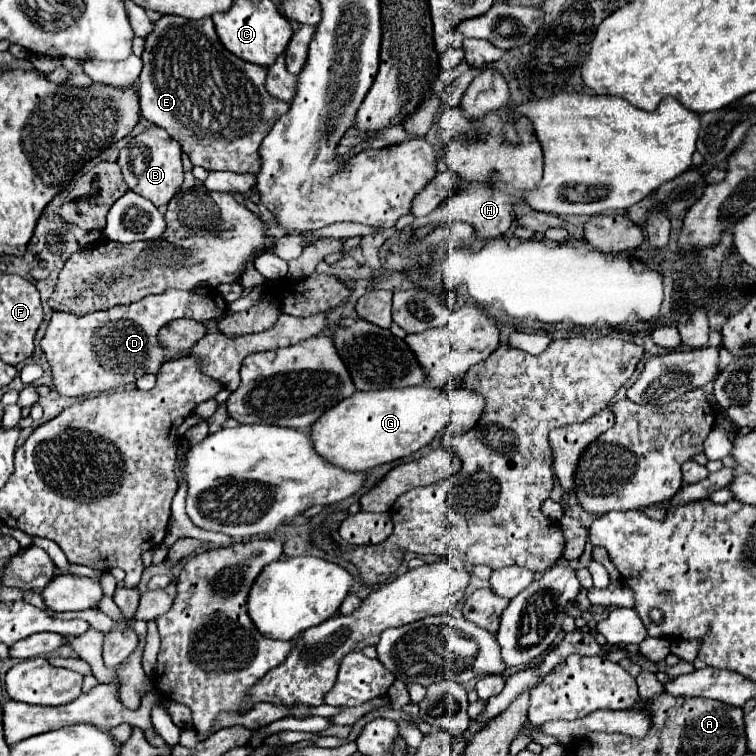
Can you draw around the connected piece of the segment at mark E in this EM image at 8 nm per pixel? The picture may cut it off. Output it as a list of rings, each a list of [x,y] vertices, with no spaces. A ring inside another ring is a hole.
[[[162,16],[154,22],[154,30],[146,36],[142,62],[144,68],[138,84],[140,112],[148,122],[154,122],[178,140],[194,166],[202,166],[206,170],[230,170],[238,174],[260,170],[260,142],[274,122],[290,108],[284,100],[268,94],[264,86],[268,68],[258,64],[254,66],[228,52],[214,30],[212,18],[186,20],[182,16]]]

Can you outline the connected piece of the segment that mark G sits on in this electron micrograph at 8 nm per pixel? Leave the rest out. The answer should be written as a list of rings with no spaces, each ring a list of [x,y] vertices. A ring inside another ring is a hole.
[[[430,384],[412,388],[356,391],[354,396],[330,408],[316,424],[312,424],[314,448],[328,462],[344,470],[370,470],[374,466],[400,460],[424,446],[428,446],[438,432],[442,432],[454,410],[454,432],[466,434],[478,418],[482,418],[484,396],[468,388],[434,388]]]

